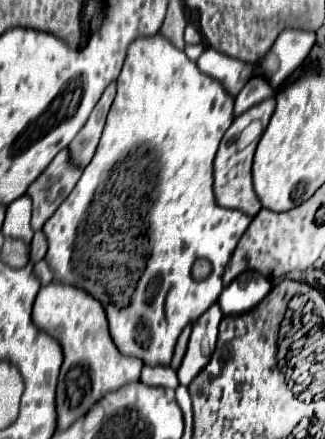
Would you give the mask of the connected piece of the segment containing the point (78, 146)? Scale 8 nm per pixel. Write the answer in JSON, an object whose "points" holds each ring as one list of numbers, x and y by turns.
{"points":[[112,82,112,84,104,90,104,94,102,94,100,102,96,104,96,108,92,110,92,114,90,114,86,126,84,126,84,128,78,132,78,136,70,142,68,148,70,148,70,152,72,152,74,164,86,166,86,164,92,160,94,150,96,150,96,146,98,146,98,140,100,140,100,134,102,134,102,128,104,128,106,114,108,114,108,110,110,110,112,100,114,100,114,94,116,94,116,82]]}

